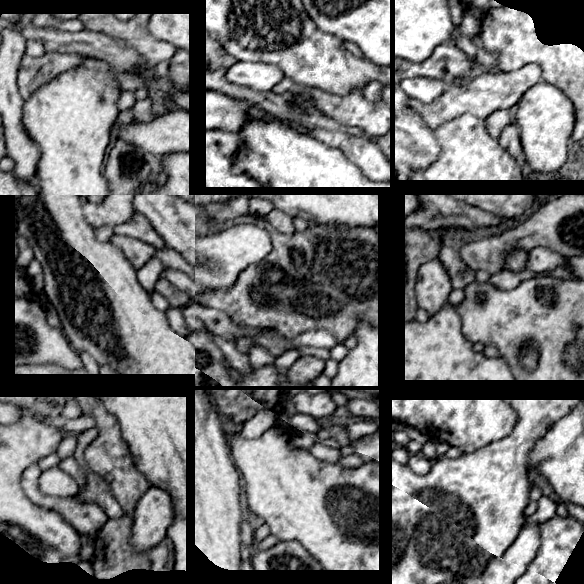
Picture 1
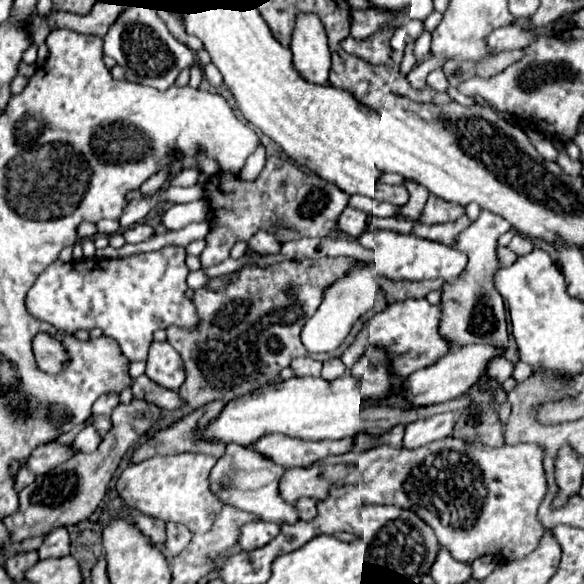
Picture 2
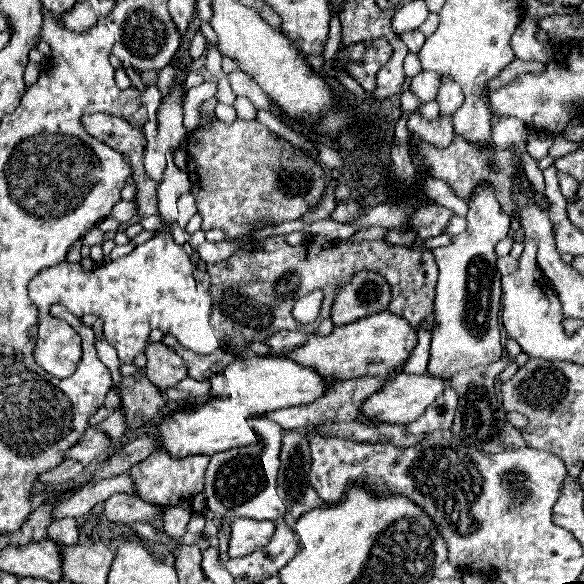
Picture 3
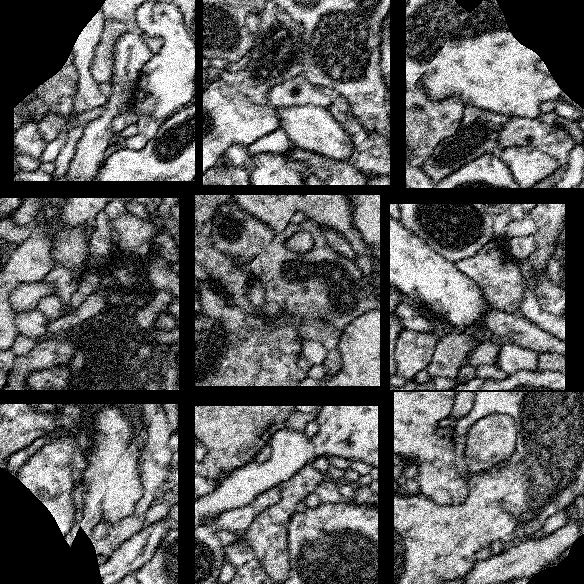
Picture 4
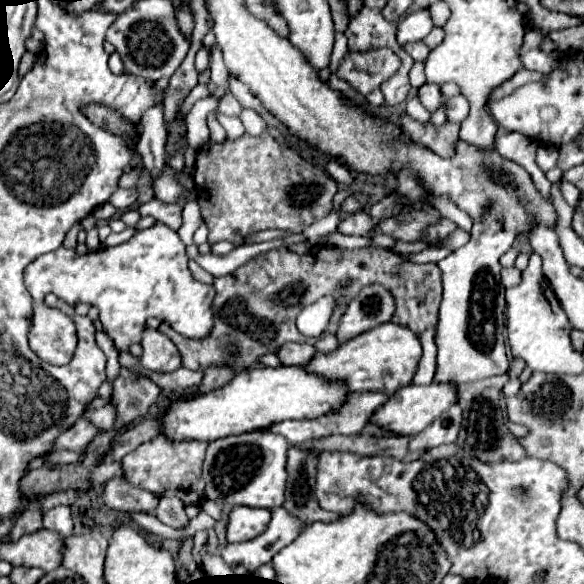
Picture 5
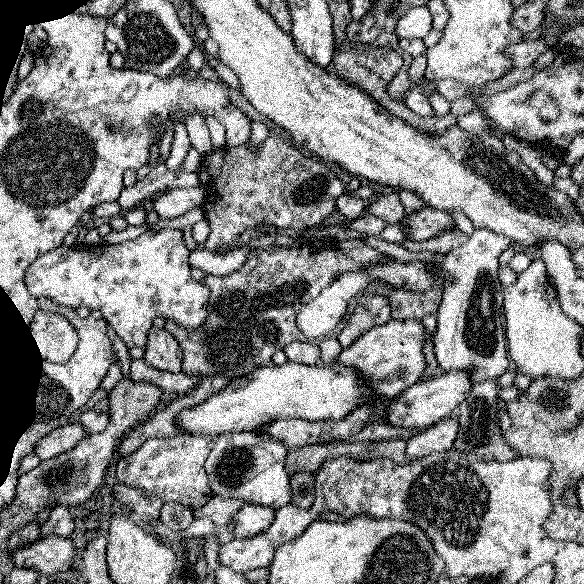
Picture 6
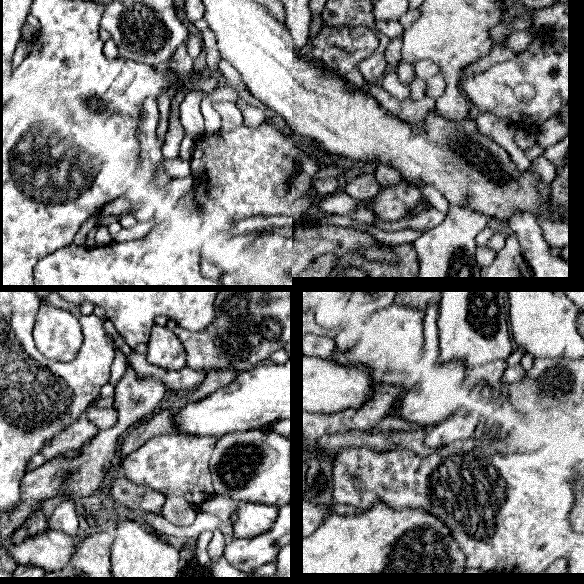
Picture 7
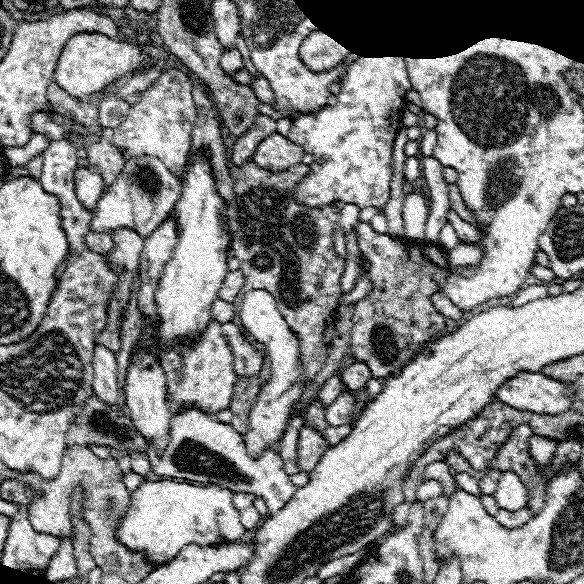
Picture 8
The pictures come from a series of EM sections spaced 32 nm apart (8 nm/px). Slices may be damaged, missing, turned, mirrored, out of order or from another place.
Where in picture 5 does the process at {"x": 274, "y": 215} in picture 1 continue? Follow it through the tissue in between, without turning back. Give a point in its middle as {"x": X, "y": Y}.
{"x": 291, "y": 354}

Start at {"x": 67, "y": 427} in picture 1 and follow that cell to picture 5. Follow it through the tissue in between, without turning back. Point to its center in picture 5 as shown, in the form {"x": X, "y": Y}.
{"x": 415, "y": 108}

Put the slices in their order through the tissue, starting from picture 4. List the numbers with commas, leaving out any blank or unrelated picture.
4, 3, 5, 7, 6, 8, 2, 1

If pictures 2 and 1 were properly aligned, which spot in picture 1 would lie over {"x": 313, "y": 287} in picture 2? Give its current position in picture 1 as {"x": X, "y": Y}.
{"x": 238, "y": 288}

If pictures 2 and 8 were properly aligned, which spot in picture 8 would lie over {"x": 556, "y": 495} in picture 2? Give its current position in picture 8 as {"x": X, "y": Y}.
{"x": 1, "y": 472}

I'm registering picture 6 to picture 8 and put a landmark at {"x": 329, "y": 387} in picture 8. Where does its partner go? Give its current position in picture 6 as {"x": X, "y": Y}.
{"x": 371, "y": 227}

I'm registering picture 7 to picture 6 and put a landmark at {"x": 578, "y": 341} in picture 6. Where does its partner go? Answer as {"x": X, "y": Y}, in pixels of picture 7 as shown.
{"x": 581, "y": 324}

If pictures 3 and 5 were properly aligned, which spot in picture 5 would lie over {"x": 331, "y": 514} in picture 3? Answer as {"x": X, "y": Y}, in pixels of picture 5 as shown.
{"x": 336, "y": 526}

